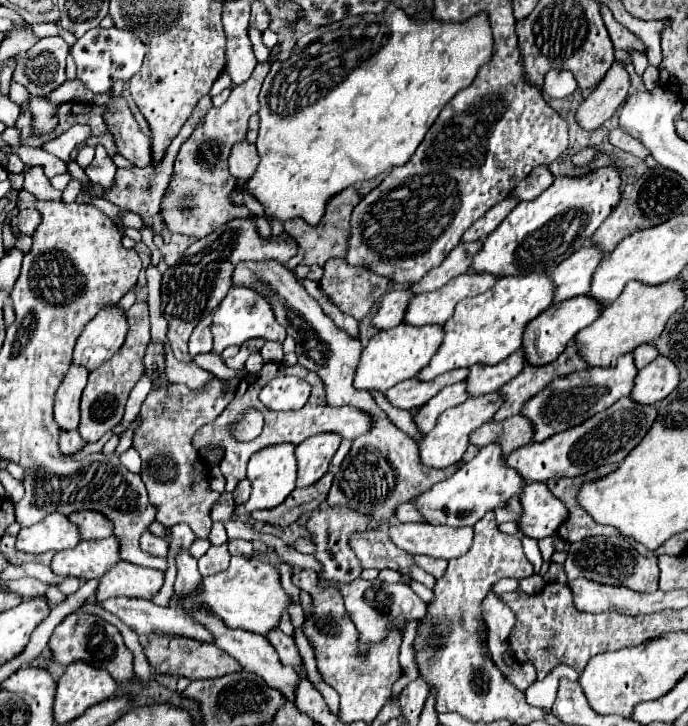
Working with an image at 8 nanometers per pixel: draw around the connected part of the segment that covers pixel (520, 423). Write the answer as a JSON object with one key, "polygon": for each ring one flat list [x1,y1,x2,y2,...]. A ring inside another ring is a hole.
{"polygon":[[521,414,511,416,503,422,491,420,481,428,473,430,469,442,477,448,483,448,487,444,499,444,503,450,503,456,507,456,519,446,525,446,531,442,531,424]]}

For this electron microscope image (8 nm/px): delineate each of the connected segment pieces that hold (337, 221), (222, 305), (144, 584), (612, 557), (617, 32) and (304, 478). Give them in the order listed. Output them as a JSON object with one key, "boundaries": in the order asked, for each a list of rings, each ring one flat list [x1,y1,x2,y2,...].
{"boundaries":[[[355,186,339,192,339,196,331,198,331,204,327,204,327,212,323,216,323,224,319,224,319,228,311,228,305,220,289,220,283,222,285,232,299,244,299,248,305,252,305,264,313,266,325,266,327,260,331,258,345,258,347,256,347,248,349,248,349,220,351,220,351,212,353,208,359,204,361,196,359,190]],[[233,286,231,292,227,292,227,296,219,302,219,306,213,312,211,332,213,332,215,354,221,354,227,346,241,346,243,342,253,340,253,338,263,338,269,342,271,340,283,342,287,336,283,326,275,320,269,300,265,296,261,296,259,292,245,288,245,286]],[[119,560,101,580,95,592,95,598,107,600,113,596,145,598,151,600,151,588,163,586,163,572,143,566,131,566,129,562]],[[593,536,593,538,585,538,581,542,571,544,567,552,567,560,565,560,565,572,569,580,583,576,599,584,625,586,635,592,655,592,657,580,659,580,657,556,645,558,627,540,617,536]],[[601,6,601,14,603,14,605,26,607,26,607,30,609,30,609,36,611,36,611,42,613,42,615,48,625,50,625,52,635,52,635,50,637,50,637,52,647,52,645,44,643,44,635,34,631,34,625,26,621,26,621,24,613,18,613,14,611,14,611,10,609,10,607,6]],[[323,434,323,436,311,436,311,440,305,440,305,444,299,444,295,448,297,488,307,488,327,474,329,462,337,452,339,442,341,436]]]}

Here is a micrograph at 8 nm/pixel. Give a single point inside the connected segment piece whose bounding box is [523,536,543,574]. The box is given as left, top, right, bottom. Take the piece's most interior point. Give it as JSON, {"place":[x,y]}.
{"place":[530,546]}

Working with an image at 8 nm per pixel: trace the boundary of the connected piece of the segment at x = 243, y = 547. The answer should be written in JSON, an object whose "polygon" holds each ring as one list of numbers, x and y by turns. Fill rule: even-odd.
{"polygon":[[229,540,229,552,231,556,251,556,253,544,247,540]]}

